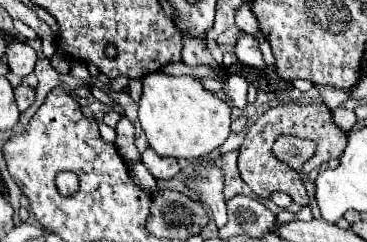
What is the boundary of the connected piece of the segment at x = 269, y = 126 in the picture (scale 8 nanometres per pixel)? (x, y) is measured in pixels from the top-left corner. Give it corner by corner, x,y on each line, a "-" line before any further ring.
279,104
267,110
247,132
241,148
239,148
239,172
241,178
251,186
251,190
261,198
271,198
273,192
287,192
293,202
305,206
309,196
305,194
305,186
297,170
277,160
273,154
273,144
279,136
291,134
297,138
309,138
319,144
319,160
329,160
341,156
347,146
347,134
333,122
331,110
325,104

